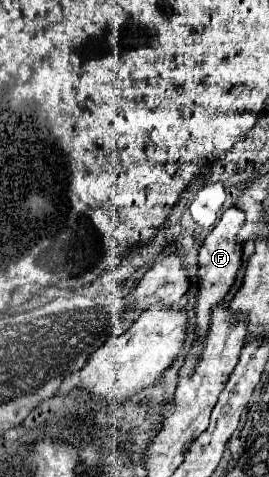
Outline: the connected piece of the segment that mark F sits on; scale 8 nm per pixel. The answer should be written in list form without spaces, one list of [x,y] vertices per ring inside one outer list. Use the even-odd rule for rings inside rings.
[[[230,207],[222,213],[222,219],[216,223],[216,227],[210,231],[210,235],[204,239],[200,253],[198,253],[198,283],[200,283],[200,293],[198,293],[198,303],[196,303],[196,329],[194,333],[206,333],[208,331],[208,321],[210,321],[210,309],[214,305],[218,305],[226,293],[230,291],[230,287],[236,281],[236,273],[242,269],[244,263],[244,249],[242,245],[236,241],[238,231],[244,227],[246,223],[246,215],[242,209],[238,207]]]

